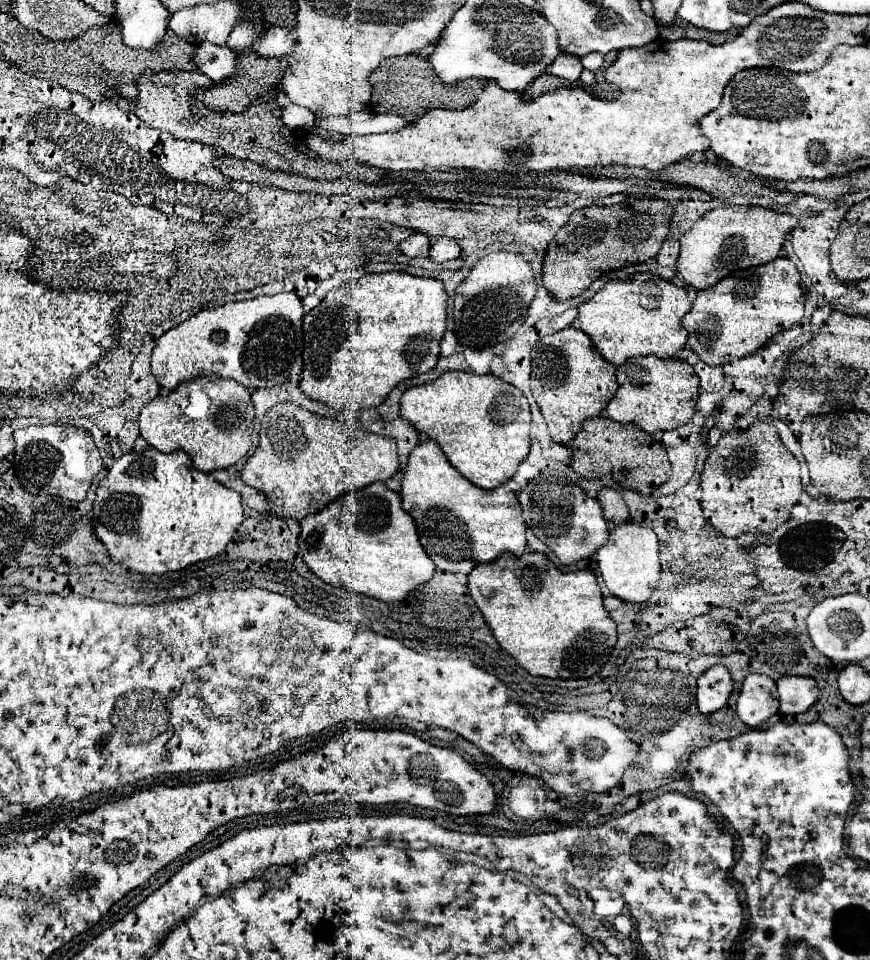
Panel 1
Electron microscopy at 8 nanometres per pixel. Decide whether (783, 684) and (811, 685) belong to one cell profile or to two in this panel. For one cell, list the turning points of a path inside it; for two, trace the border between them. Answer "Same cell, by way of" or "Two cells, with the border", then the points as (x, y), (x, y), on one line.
Same cell, by way of (797, 684)

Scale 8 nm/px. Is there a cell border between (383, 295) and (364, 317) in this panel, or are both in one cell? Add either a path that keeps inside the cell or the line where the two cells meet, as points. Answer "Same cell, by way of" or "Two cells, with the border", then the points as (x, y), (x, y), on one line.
Same cell, by way of (375, 304)

